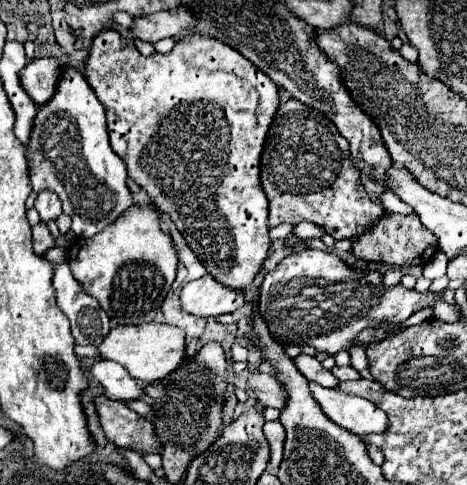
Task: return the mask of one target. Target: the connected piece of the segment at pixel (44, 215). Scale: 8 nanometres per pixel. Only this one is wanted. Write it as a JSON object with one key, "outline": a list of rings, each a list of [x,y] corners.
{"outline":[[[41,192],[41,194],[37,194],[35,210],[39,212],[43,224],[47,224],[47,222],[51,222],[51,220],[57,220],[57,216],[63,214],[63,210],[61,210],[61,200],[59,200],[59,196],[53,194],[53,192]]]}

